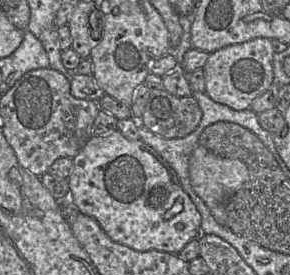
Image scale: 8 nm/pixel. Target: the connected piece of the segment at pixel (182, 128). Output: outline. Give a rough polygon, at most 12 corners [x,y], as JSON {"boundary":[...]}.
{"boundary":[[150,92],[140,123],[166,138],[196,130],[192,96]]}

